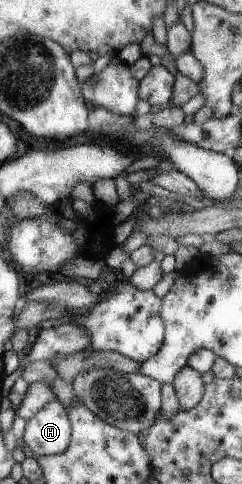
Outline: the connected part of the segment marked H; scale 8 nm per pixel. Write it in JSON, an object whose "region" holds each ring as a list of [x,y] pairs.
{"region":[[[58,399],[50,402],[34,418],[27,420],[23,435],[26,448],[38,457],[62,454],[71,444],[72,424]]]}

